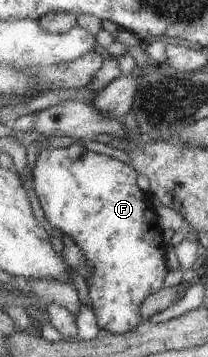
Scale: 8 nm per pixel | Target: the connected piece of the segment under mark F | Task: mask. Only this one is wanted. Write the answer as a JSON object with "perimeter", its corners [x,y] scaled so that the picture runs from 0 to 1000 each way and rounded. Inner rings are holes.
{"perimeter":[[[370,403],[313,415],[197,420],[183,429],[178,457],[168,457],[168,468],[159,468],[149,479],[154,499],[168,501],[168,507],[159,507],[168,541],[178,541],[178,552],[188,552],[192,574],[212,588],[212,602],[240,639],[284,658],[332,658],[428,734],[428,745],[438,748],[428,765],[438,765],[438,773],[413,793],[418,821],[438,840],[447,877],[457,877],[457,888],[466,888],[466,899],[476,902],[476,916],[553,938],[611,938],[644,930],[663,922],[663,913],[678,913],[683,902],[697,899],[688,882],[678,882],[678,854],[688,854],[688,843],[784,810],[793,776],[803,776],[803,765],[817,756],[798,737],[793,714],[808,686],[784,675],[784,636],[779,627],[764,625],[760,597],[721,566],[721,541],[678,532],[678,524],[659,518],[659,501],[668,501],[673,485],[625,459],[591,457],[591,451],[572,451],[572,445],[543,445],[543,440],[500,431],[428,423],[409,409]]]}

